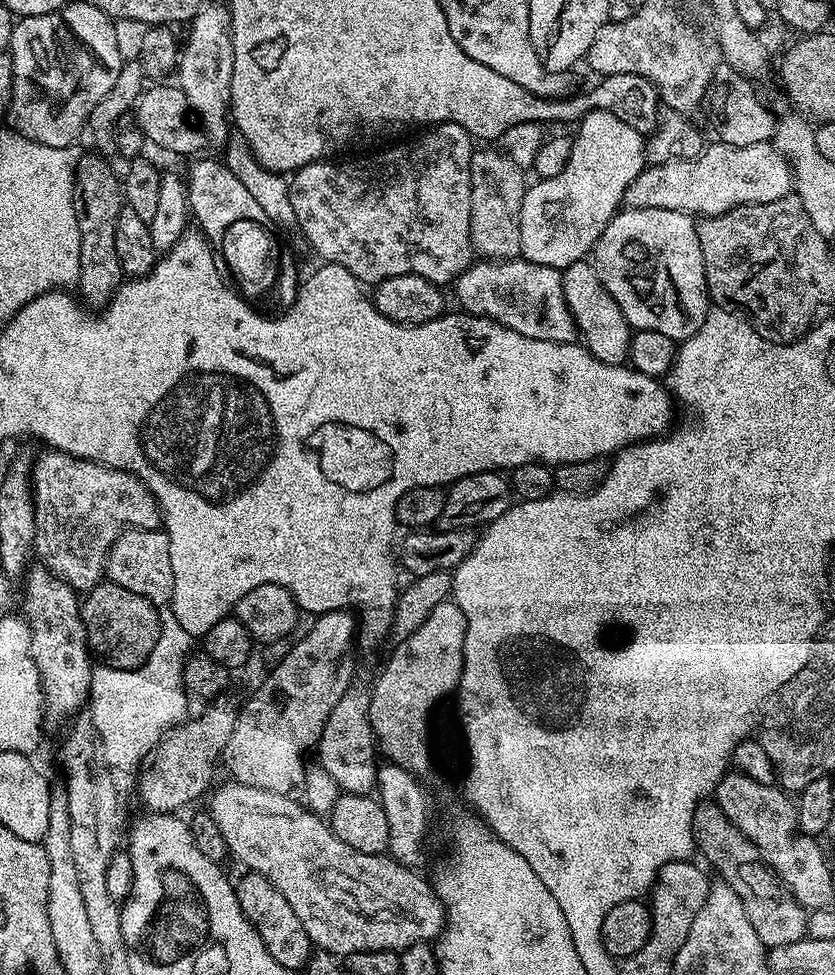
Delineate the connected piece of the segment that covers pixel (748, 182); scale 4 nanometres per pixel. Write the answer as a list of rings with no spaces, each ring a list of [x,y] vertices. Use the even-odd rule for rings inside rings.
[[[712,142],[704,153],[689,160],[648,164],[626,190],[623,203],[629,208],[678,210],[697,217],[717,216],[743,204],[765,204],[793,191],[792,167],[775,144],[730,146]]]

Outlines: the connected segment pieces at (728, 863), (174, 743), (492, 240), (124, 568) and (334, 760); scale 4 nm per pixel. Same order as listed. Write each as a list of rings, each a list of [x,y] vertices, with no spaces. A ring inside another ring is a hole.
[[[705,802],[697,808],[692,823],[692,833],[696,839],[696,847],[699,855],[704,855],[706,859],[713,860],[711,871],[717,872],[719,879],[730,886],[738,894],[742,901],[746,918],[750,921],[750,926],[754,927],[754,932],[758,938],[762,939],[767,949],[778,946],[793,945],[807,937],[807,909],[803,908],[794,898],[789,888],[780,883],[775,872],[764,863],[758,846],[754,842],[742,839],[739,832],[722,814],[722,810],[714,802]],[[736,843],[740,843],[740,860],[724,860],[736,848]]]
[[[218,699],[201,716],[185,719],[153,749],[150,759],[139,773],[140,800],[148,807],[145,809],[149,813],[179,813],[179,808],[186,807],[200,795],[203,797],[213,787],[216,763],[219,760],[221,763],[222,757],[227,753],[228,743],[236,725],[238,704],[228,699]]]
[[[484,146],[473,151],[470,162],[470,238],[472,250],[485,260],[514,260],[520,256],[520,215],[526,187],[525,169],[516,165],[511,157],[496,146]]]
[[[128,528],[121,532],[108,550],[106,576],[109,581],[142,595],[154,605],[167,605],[174,594],[174,570],[170,570],[168,533],[150,528]]]
[[[349,687],[348,693],[338,702],[338,706],[334,706],[330,718],[324,724],[318,745],[318,753],[320,752],[318,764],[326,770],[326,774],[330,774],[330,778],[334,778],[341,793],[367,796],[377,787],[378,741],[368,713],[372,693],[367,687],[356,687]]]

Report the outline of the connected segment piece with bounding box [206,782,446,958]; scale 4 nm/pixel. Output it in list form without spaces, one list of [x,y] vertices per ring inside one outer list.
[[[235,782],[227,783],[222,785],[221,788],[216,786],[211,789],[210,795],[207,797],[207,800],[209,800],[208,805],[206,805],[206,811],[212,816],[215,825],[218,826],[218,834],[225,839],[225,846],[230,853],[231,859],[234,858],[238,863],[245,864],[243,867],[247,871],[262,874],[262,878],[266,878],[271,884],[278,886],[278,890],[285,896],[286,902],[290,902],[294,914],[298,914],[302,927],[306,930],[306,934],[310,934],[313,945],[319,951],[333,952],[334,955],[341,958],[350,954],[358,954],[362,950],[390,950],[394,952],[409,948],[415,944],[435,941],[440,933],[444,931],[446,927],[444,904],[436,897],[435,887],[429,881],[427,884],[416,873],[417,869],[415,867],[400,864],[388,854],[362,854],[362,850],[354,850],[354,846],[346,846],[346,842],[342,842],[342,838],[338,838],[332,833],[331,823],[323,815],[313,812],[311,808],[305,806],[299,799],[293,798],[291,795],[283,792],[271,792],[270,790],[258,790],[254,786],[246,786]]]

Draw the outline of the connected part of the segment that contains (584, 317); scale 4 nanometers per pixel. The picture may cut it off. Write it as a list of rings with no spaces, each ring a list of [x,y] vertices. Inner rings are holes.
[[[587,259],[574,262],[569,268],[563,269],[562,294],[576,323],[576,331],[583,347],[603,364],[624,364],[628,358],[633,329],[629,328],[622,310],[618,310],[618,302],[610,298],[595,267]]]

